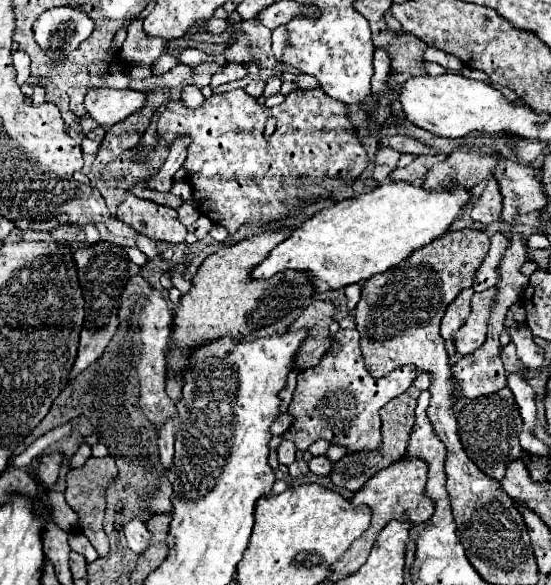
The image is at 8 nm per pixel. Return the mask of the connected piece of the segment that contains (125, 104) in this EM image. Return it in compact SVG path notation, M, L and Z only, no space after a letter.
M92 87L84 99L86 113L102 127L110 129L120 123L136 109L144 105L146 95L132 89L108 89L108 87Z

